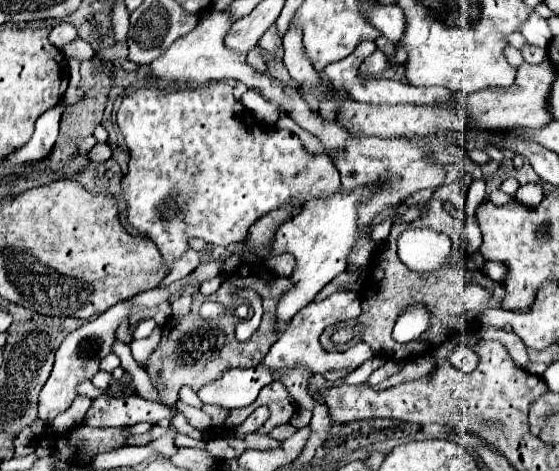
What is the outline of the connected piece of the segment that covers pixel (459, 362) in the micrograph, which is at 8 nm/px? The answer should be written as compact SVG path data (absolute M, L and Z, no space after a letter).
M458 345L450 355L450 363L464 373L472 373L478 365L478 355L468 345Z

